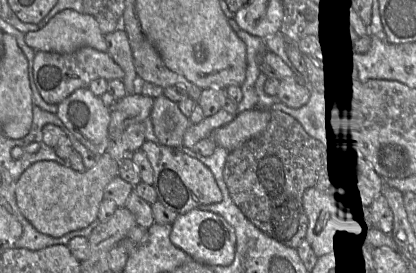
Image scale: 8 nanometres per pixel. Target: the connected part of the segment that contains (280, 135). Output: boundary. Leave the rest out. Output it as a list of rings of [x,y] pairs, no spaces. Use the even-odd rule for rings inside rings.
[[[270,110],[270,114],[270,122],[260,135],[249,139],[229,153],[223,179],[232,201],[255,227],[277,242],[297,248],[306,238],[308,226],[302,205],[303,193],[308,188],[326,191],[331,179],[331,164],[320,143],[310,137],[292,116],[280,110]]]

